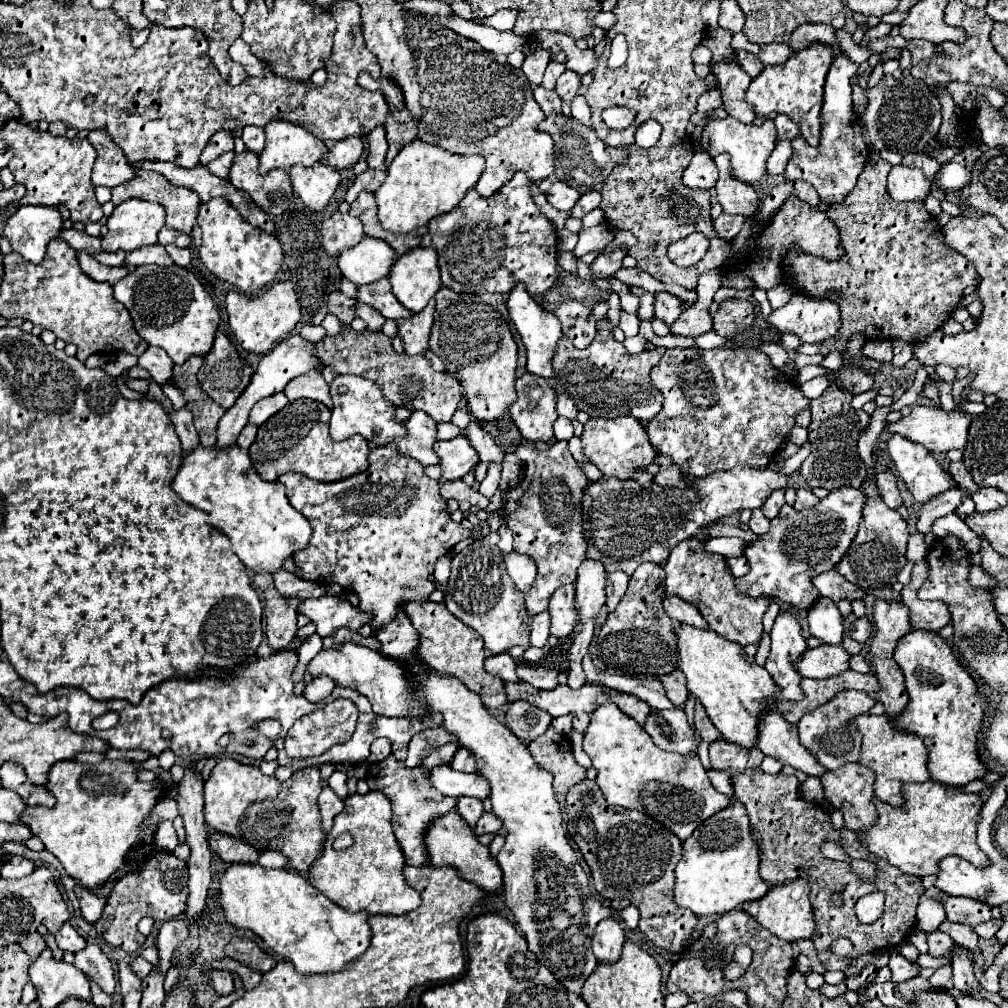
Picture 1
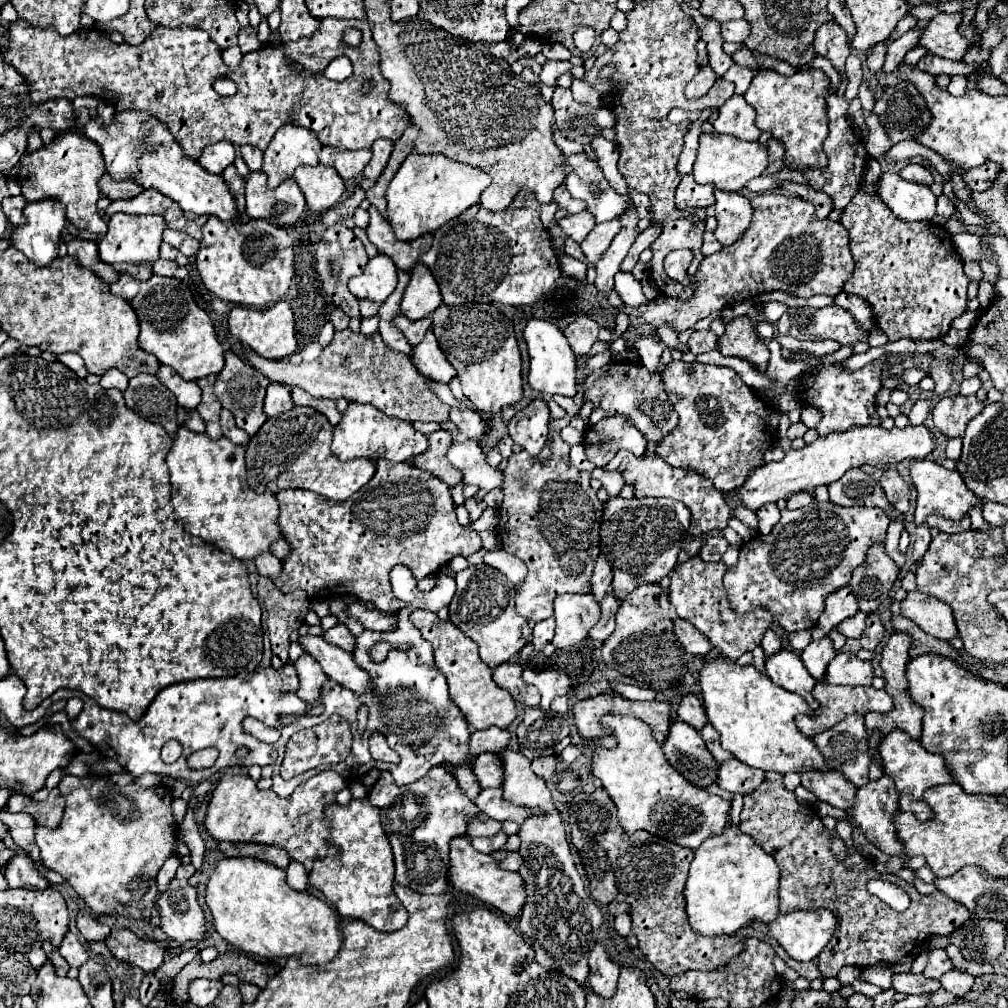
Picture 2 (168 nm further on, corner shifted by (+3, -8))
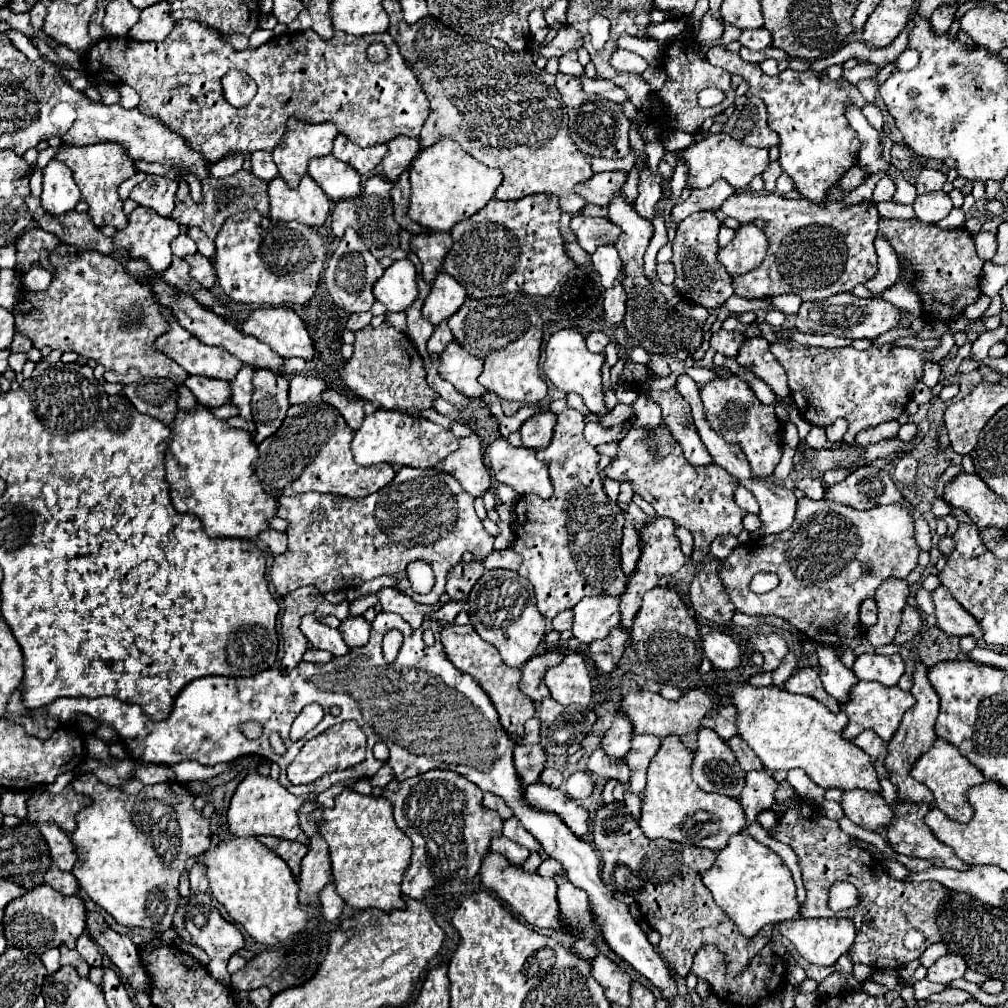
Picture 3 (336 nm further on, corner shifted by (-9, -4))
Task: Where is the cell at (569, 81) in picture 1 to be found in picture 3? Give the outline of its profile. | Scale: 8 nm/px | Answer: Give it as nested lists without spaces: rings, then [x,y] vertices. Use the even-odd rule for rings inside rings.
[[[556,74],[556,88],[562,94],[562,100],[568,108],[568,134],[588,156],[604,156],[604,158],[624,158],[632,152],[632,146],[628,142],[628,128],[630,120],[624,116],[622,106],[616,102],[608,102],[600,96],[586,94],[580,86],[580,80],[566,74]]]

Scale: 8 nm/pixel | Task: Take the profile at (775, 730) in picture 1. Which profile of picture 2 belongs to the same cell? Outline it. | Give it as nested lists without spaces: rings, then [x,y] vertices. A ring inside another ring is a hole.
[[[802,772],[800,778],[806,790],[834,808],[850,810],[850,804],[854,804],[854,792],[858,792],[858,788],[850,784],[842,772]]]

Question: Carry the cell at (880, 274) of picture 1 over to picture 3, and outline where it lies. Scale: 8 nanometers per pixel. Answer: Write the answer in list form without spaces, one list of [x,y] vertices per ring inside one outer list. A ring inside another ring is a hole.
[[[880,218],[878,220],[878,236],[884,236],[892,244],[892,248],[894,248],[894,252],[898,256],[900,274],[904,272],[906,264],[912,266],[910,286],[920,296],[922,312],[924,312],[924,318],[928,322],[952,322],[964,312],[966,306],[974,304],[980,298],[980,280],[982,280],[984,262],[976,256],[974,240],[972,240],[972,234],[968,230],[964,230],[964,228],[942,230],[936,224],[926,224],[926,222],[920,222],[918,218],[910,218],[910,220]]]

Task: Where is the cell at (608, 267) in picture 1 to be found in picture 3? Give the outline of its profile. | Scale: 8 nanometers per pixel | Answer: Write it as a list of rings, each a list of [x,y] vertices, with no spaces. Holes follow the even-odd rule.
[[[722,178],[714,180],[714,184],[710,184],[708,188],[694,188],[682,204],[672,208],[670,222],[678,226],[688,214],[698,212],[698,210],[716,212],[722,206],[722,202],[726,202],[734,192],[736,190],[730,184],[726,184],[726,180],[722,180]]]

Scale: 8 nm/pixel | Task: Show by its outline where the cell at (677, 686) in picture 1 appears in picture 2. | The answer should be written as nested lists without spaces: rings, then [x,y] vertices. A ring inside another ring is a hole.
[[[686,696],[678,706],[678,718],[686,724],[690,724],[696,730],[702,730],[706,720],[706,708],[702,704],[702,698],[698,696]]]

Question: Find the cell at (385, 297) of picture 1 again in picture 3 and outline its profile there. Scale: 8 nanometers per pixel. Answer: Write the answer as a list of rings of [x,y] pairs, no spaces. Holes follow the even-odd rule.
[[[442,322],[442,324],[434,326],[434,332],[432,332],[430,340],[428,340],[428,350],[434,352],[434,354],[440,354],[444,344],[450,342],[450,340],[452,340],[452,332],[448,330],[448,324]]]

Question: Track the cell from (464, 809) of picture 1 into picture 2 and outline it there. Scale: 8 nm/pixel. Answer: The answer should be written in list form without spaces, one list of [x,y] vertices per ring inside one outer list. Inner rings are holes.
[[[476,816],[474,820],[470,820],[468,824],[468,836],[476,838],[476,836],[496,836],[502,830],[502,824],[498,820],[490,820],[488,816]]]

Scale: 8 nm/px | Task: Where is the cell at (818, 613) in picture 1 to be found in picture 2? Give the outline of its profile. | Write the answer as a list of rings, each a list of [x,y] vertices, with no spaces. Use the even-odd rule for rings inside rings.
[[[824,636],[820,640],[814,640],[812,644],[808,644],[800,652],[802,664],[806,666],[810,676],[816,678],[818,682],[826,680],[826,666],[834,656],[836,656],[836,650],[832,648],[832,640],[828,636]]]

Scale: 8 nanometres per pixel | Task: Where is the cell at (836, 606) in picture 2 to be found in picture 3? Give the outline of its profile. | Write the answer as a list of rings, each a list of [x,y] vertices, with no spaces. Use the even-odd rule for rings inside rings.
[[[866,598],[860,606],[860,622],[864,626],[874,626],[876,624],[876,602],[872,598]]]

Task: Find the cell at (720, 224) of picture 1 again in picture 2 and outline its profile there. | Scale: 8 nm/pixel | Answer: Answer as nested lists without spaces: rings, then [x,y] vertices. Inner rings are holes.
[[[704,232],[704,244],[702,244],[702,254],[710,256],[714,252],[722,250],[722,244],[716,240],[716,236],[712,232]]]

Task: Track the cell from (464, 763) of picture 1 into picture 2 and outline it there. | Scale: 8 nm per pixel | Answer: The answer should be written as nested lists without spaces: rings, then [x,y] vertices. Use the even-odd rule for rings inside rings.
[[[480,754],[472,764],[472,772],[482,788],[502,786],[502,762],[498,760],[498,754]]]

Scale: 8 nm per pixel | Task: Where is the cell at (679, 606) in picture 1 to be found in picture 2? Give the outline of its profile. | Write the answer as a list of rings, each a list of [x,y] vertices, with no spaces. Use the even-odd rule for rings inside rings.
[[[676,620],[674,622],[674,632],[678,636],[678,642],[684,646],[684,650],[692,656],[698,656],[698,658],[706,658],[710,652],[712,652],[712,644],[710,640],[700,634],[690,622],[686,620]]]

